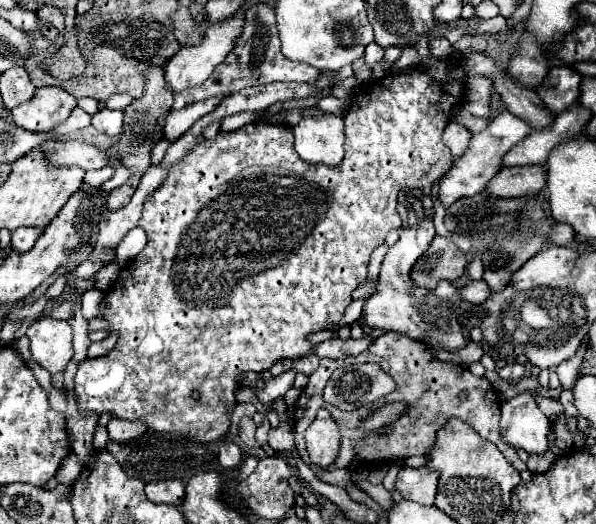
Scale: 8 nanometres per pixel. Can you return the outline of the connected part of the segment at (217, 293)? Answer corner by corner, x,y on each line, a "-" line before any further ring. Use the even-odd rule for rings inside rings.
445,58
435,60
431,66
421,64
411,72
397,72
387,74
381,80
371,80
361,84
355,94
351,108
344,115
345,123
345,155
343,164
339,166
325,166
325,164
307,164
303,162
295,148
293,148
293,130
291,126
277,126
267,122
253,122
233,132
219,132
213,140
203,140
195,144
185,158
173,164
167,170
167,178
161,186
145,200
143,214
139,226
147,232
147,246
139,252
131,266
125,266
119,274
117,284
107,292
107,308
103,318
113,324
119,334
117,346
103,358
87,358
79,364
75,376
75,394
79,406
83,410
95,410
99,414
113,412
113,418
121,420
143,420
149,430
157,432
181,432
189,438
209,444
217,442
229,430
229,418
235,406
235,390
237,390
237,374
239,372
263,372
269,370
277,360
283,358
301,358
311,354
311,346
307,336
313,332
323,330
329,322
341,324
343,310
351,302
351,292
369,278
369,258
371,252
381,246
393,228
401,228
401,216
395,210
397,194
401,188
425,188
433,186
441,180
449,166
453,164
449,148
443,144
441,134
449,124
455,108
465,98
465,88
459,84
455,76
455,68
459,58

